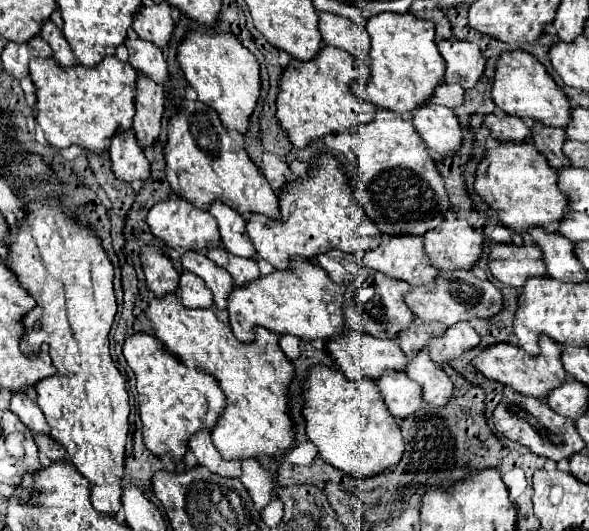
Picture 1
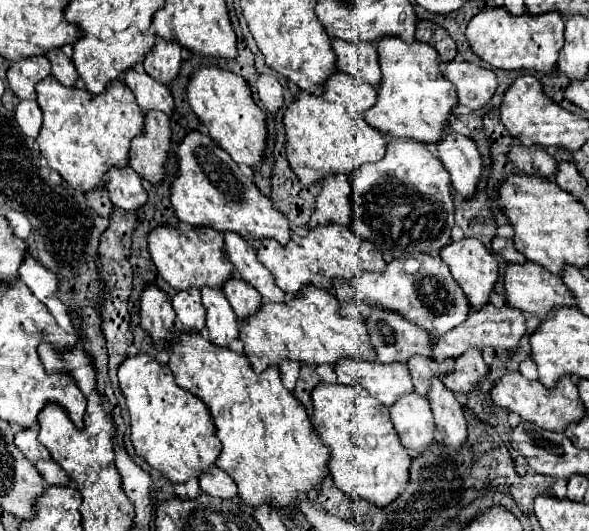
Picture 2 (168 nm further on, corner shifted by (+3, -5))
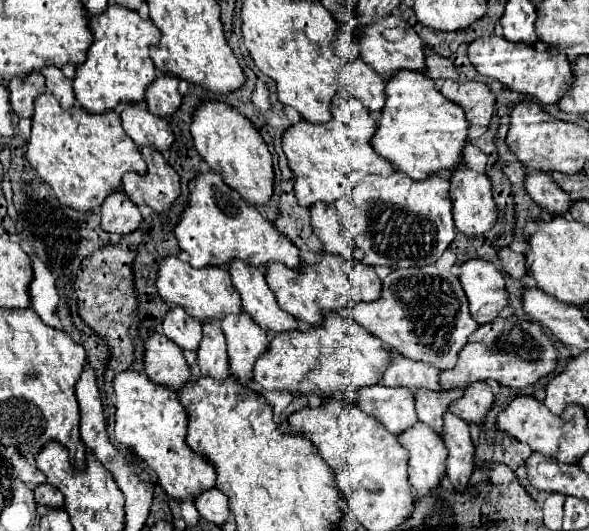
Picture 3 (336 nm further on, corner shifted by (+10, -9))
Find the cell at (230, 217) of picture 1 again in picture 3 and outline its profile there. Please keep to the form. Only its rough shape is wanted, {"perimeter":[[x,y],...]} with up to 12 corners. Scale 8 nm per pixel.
{"perimeter":[[232,261],[244,311],[268,335],[298,329],[260,269]]}

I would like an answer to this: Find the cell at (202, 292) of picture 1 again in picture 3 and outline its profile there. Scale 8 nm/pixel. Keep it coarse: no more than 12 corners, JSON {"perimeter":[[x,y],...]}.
{"perimeter":[[172,307],[162,323],[164,335],[180,349],[198,349],[200,321]]}

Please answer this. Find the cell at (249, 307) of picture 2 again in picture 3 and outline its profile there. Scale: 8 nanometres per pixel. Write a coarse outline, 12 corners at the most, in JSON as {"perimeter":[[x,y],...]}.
{"perimeter":[[248,313],[228,315],[222,331],[230,371],[242,383],[266,351],[264,329]]}

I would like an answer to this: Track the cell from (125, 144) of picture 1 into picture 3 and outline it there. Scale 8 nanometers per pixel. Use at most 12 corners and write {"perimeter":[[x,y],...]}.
{"perimeter":[[124,191],[104,199],[102,229],[132,233],[142,221]]}

